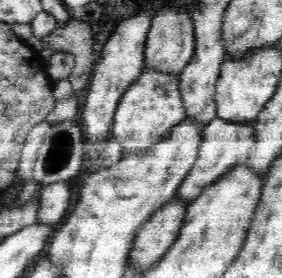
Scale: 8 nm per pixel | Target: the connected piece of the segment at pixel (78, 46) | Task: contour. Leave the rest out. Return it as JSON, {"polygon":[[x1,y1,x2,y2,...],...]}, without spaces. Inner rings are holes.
{"polygon":[[67,20,59,23,53,32,39,40,31,37,25,41,32,48,53,48,54,52,71,53,75,57,75,64,71,75,67,78,74,91,84,89,93,77,93,30,91,22,83,20]]}

